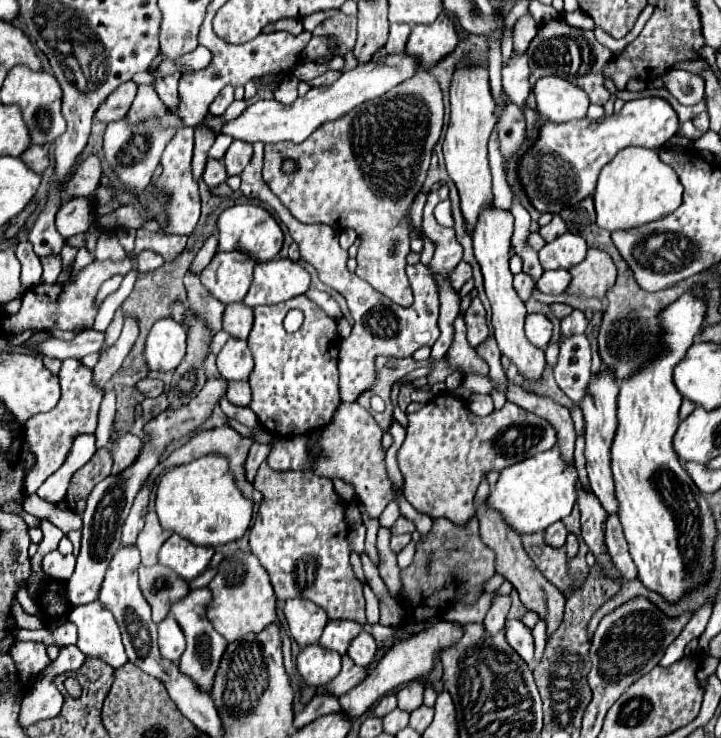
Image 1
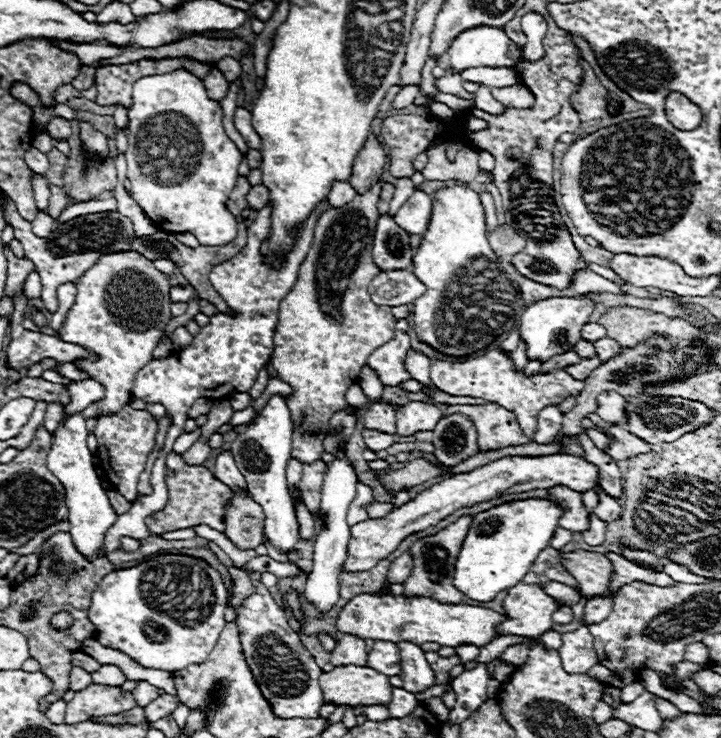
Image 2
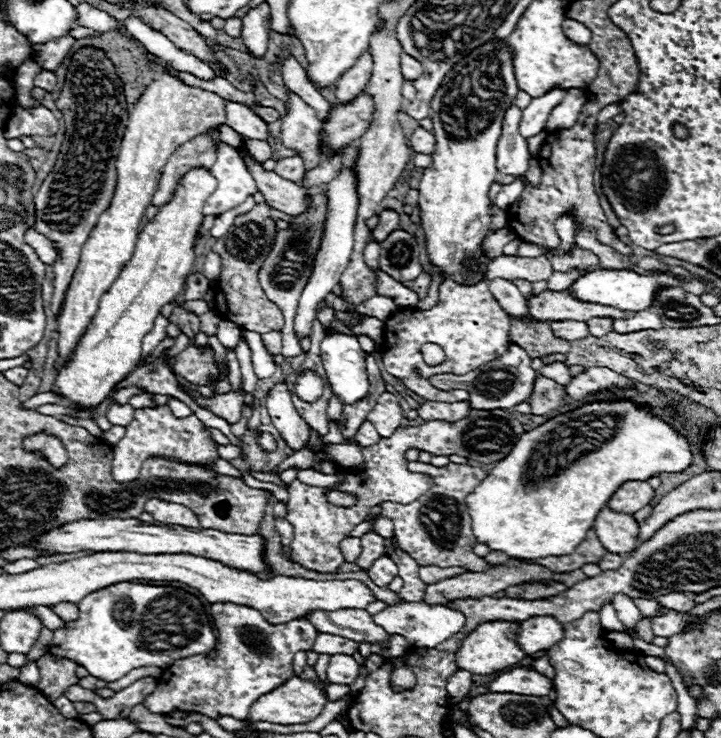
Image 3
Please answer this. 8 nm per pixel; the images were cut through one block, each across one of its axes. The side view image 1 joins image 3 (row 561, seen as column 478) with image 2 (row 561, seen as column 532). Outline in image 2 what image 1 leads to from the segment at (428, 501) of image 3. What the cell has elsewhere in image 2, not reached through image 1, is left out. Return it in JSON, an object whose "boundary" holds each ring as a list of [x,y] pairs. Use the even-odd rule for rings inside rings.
{"boundary":[[[464,516],[458,522],[450,524],[448,528],[440,530],[438,534],[418,540],[410,548],[410,556],[414,556],[414,568],[408,580],[404,582],[404,596],[424,596],[424,598],[438,600],[442,604],[460,604],[464,600],[462,594],[452,586],[452,580],[454,580],[454,562],[456,562],[458,550],[462,548],[462,540],[466,538],[470,522],[472,518]]]}

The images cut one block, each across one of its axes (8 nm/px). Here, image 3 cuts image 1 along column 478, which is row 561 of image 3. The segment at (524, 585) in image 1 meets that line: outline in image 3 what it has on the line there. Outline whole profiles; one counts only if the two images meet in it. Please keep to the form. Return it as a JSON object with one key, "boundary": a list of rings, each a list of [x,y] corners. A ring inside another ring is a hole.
{"boundary":[[[508,560],[506,564],[500,564],[500,566],[494,566],[486,572],[466,572],[466,574],[460,574],[456,578],[448,578],[448,580],[442,580],[438,584],[428,584],[426,586],[426,604],[446,604],[450,600],[462,600],[462,598],[484,598],[484,596],[494,596],[496,592],[508,588],[508,586],[514,586],[514,584],[520,584],[520,582],[530,582],[530,580],[556,580],[556,582],[562,582],[566,584],[568,588],[574,586],[576,582],[584,580],[584,572],[578,568],[578,570],[572,570],[572,572],[552,572],[548,570],[546,566],[540,566],[536,562],[520,562],[520,560]]]}

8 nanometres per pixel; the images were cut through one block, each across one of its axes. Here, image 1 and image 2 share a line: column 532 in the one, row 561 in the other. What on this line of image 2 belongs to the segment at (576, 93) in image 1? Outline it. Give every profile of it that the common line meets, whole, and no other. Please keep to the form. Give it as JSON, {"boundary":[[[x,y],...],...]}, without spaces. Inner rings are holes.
{"boundary":[[[74,414],[68,422],[60,422],[56,438],[52,442],[52,448],[48,452],[48,468],[54,472],[58,480],[62,480],[62,486],[66,490],[66,506],[68,506],[68,520],[70,520],[70,534],[76,550],[88,560],[98,558],[98,550],[104,546],[104,536],[108,528],[116,522],[118,514],[112,510],[106,490],[100,486],[98,472],[94,468],[94,456],[90,454],[86,446],[86,420],[82,414]]]}

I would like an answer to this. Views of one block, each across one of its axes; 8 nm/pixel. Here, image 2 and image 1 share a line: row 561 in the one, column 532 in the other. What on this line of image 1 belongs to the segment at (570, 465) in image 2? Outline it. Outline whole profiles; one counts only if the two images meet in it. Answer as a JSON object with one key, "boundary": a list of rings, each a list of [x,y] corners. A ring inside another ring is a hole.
{"boundary":[[[492,204],[492,210],[484,210],[484,214],[480,214],[480,222],[476,222],[476,230],[472,230],[474,256],[482,268],[482,274],[484,274],[484,288],[486,288],[486,296],[488,296],[490,306],[492,306],[492,326],[494,326],[496,342],[498,342],[502,356],[506,356],[512,364],[516,364],[518,372],[524,378],[540,380],[542,372],[546,368],[544,350],[532,346],[524,336],[526,306],[512,286],[512,272],[508,268],[508,258],[510,258],[508,248],[510,248],[512,230],[514,230],[512,212],[496,208]]]}

